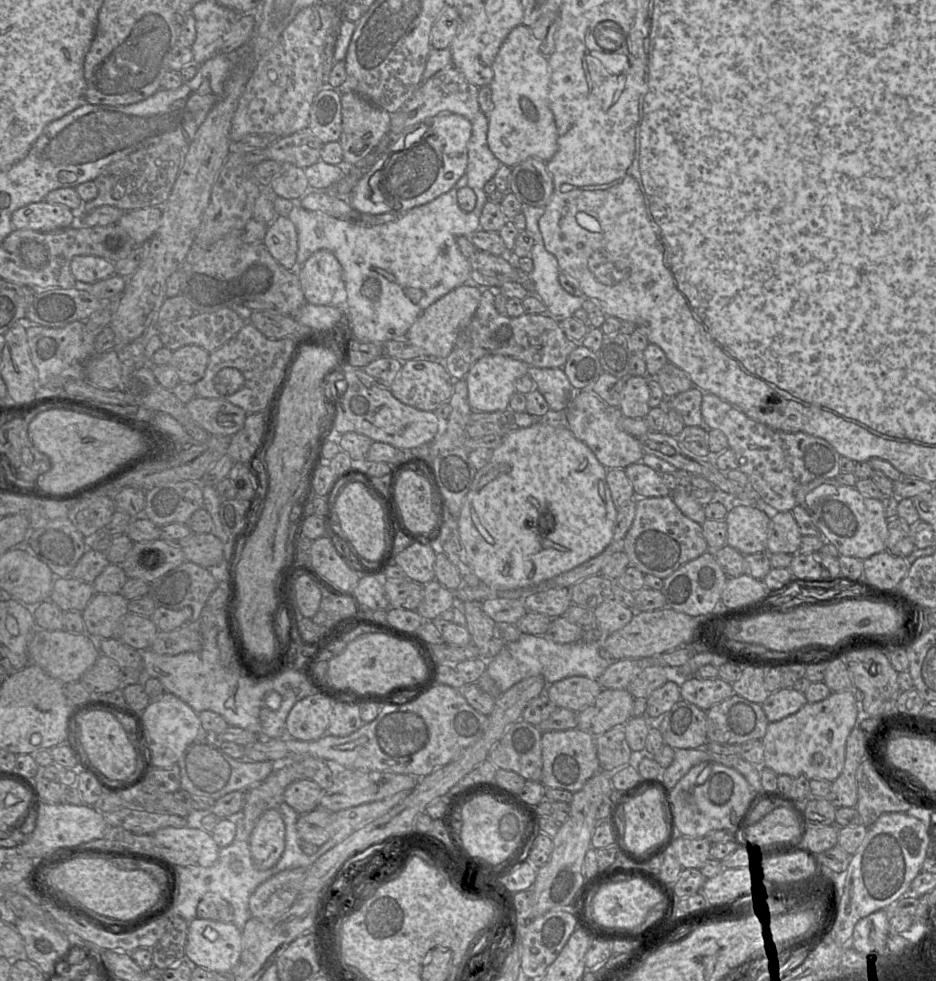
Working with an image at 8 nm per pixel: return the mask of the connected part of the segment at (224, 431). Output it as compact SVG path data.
M194 397L185 406L191 418L210 435L233 436L247 416L242 408L221 399Z

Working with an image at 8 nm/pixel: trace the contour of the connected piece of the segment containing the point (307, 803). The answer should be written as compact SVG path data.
M298 779L284 791L283 801L292 807L298 815L304 815L319 806L323 789L309 779Z

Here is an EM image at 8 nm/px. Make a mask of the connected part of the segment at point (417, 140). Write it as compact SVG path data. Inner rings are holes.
M442 113L406 128L370 167L350 192L350 205L361 214L406 213L451 190L466 173L472 122L462 115Z

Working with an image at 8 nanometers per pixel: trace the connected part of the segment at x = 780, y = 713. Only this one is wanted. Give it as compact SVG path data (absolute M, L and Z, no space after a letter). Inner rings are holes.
M792 687L781 688L776 692L770 693L761 706L769 722L775 722L796 713L806 703L805 694Z

